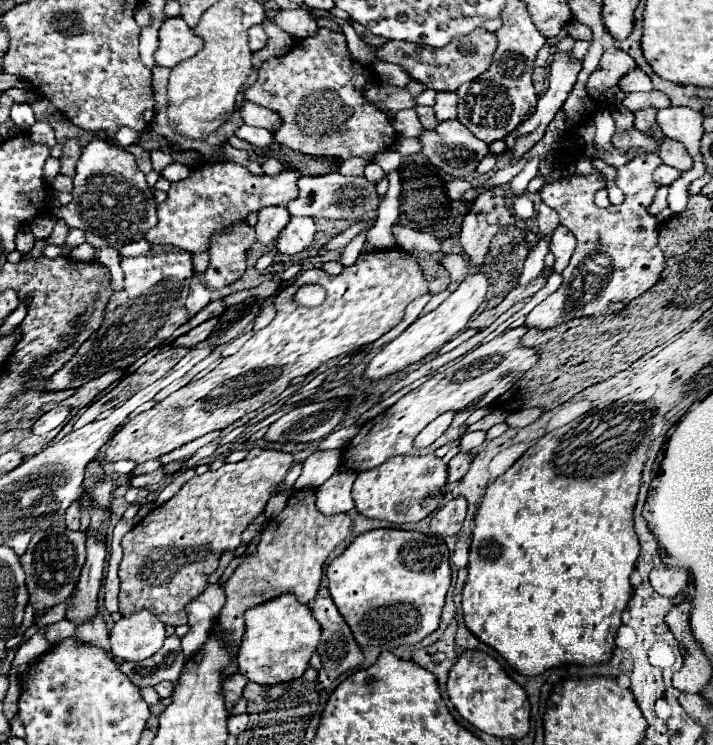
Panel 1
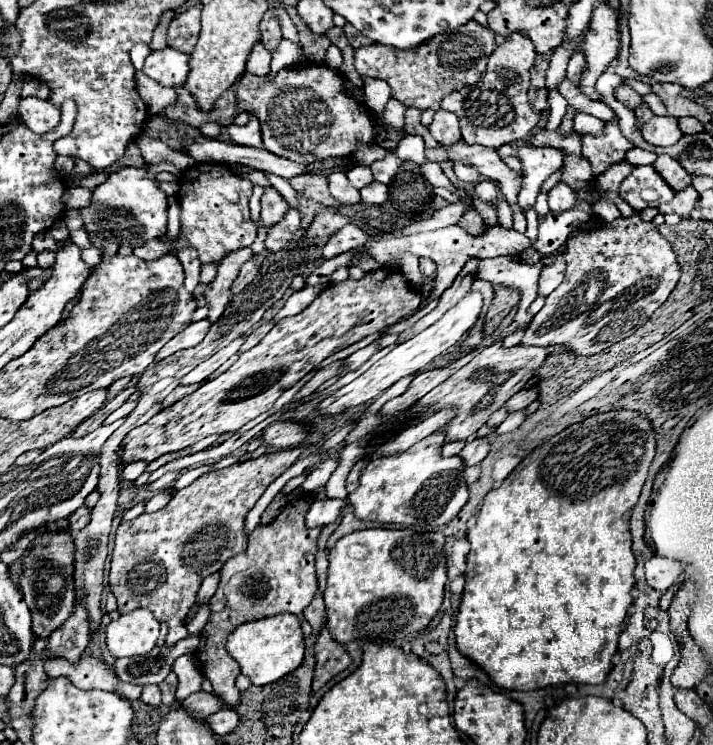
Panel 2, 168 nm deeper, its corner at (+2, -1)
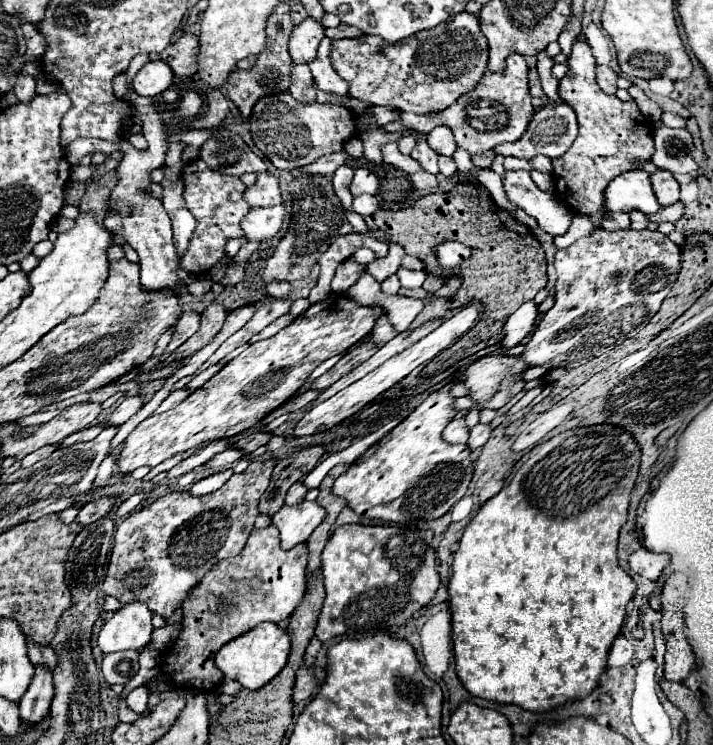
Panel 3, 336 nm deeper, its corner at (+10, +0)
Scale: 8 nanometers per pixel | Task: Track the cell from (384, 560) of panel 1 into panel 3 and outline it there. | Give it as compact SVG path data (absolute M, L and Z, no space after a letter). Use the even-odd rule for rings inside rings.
M342 525L332 533L322 551L322 577L326 587L326 599L314 633L320 641L328 641L338 635L346 635L352 639L376 635L378 631L386 629L386 619L388 627L406 625L416 611L432 601L440 585L436 553L432 547L432 531L408 529L398 525Z

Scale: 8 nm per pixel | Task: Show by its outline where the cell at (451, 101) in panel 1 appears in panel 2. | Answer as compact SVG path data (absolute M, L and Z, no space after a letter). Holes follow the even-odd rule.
M438 110L434 114L434 122L430 124L430 134L434 136L434 140L442 146L452 146L460 140L460 124L458 124L458 118L448 112L448 110Z

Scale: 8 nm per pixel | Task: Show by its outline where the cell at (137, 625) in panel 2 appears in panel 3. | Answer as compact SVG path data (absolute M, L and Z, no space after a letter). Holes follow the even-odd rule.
M128 603L118 609L112 619L104 623L98 633L98 647L102 653L142 649L152 637L152 613L144 603Z

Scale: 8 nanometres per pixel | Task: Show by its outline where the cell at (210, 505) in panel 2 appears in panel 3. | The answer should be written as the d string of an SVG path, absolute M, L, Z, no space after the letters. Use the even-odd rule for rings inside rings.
M274 459L252 461L248 471L232 475L214 493L192 497L188 495L188 491L172 491L164 497L158 497L154 503L146 505L144 509L130 513L130 517L126 517L114 533L114 545L104 577L104 593L116 597L120 605L142 601L148 605L152 613L170 617L176 609L182 607L192 587L198 585L200 579L212 569L214 561L234 557L244 549L244 543L258 515L258 499L262 497L262 493L270 483L270 473L274 465L276 465Z

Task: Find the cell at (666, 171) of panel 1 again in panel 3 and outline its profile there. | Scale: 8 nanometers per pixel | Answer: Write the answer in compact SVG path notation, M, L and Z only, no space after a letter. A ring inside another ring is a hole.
M630 169L614 177L606 187L606 209L608 211L642 211L656 213L660 209L654 197L650 175L642 169Z

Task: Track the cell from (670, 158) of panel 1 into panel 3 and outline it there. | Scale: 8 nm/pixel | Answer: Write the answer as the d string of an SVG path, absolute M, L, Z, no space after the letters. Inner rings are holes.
M658 169L650 177L652 177L652 187L660 205L672 205L680 199L680 185L670 171Z

